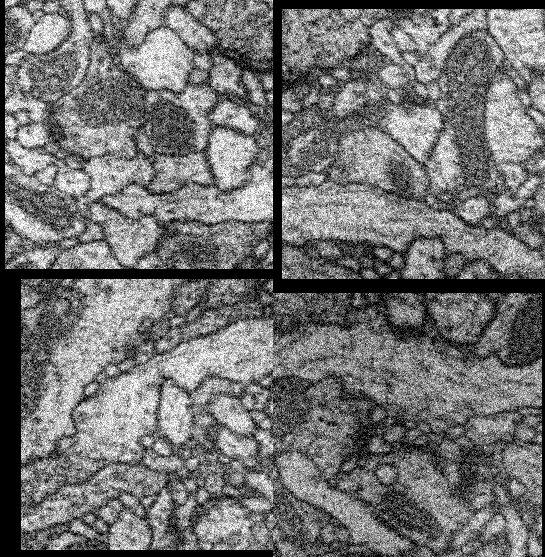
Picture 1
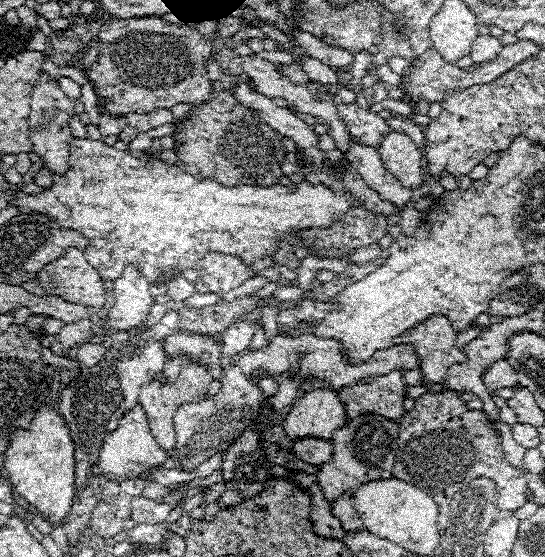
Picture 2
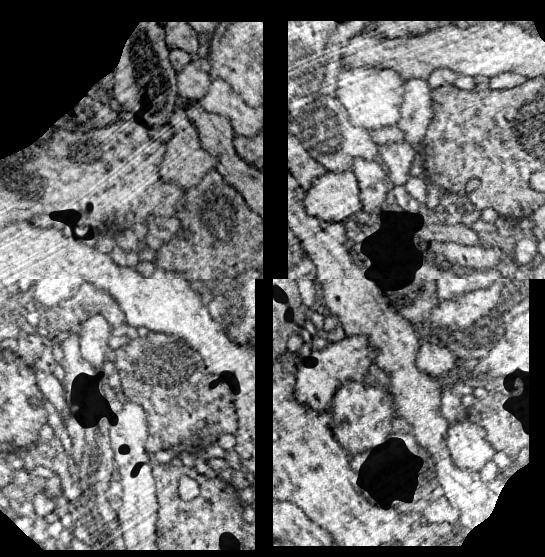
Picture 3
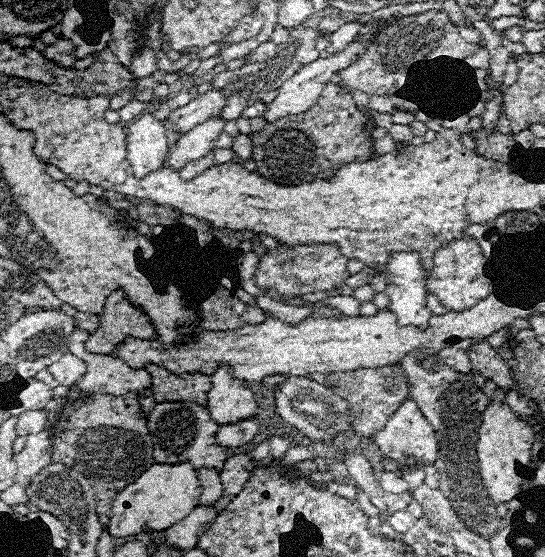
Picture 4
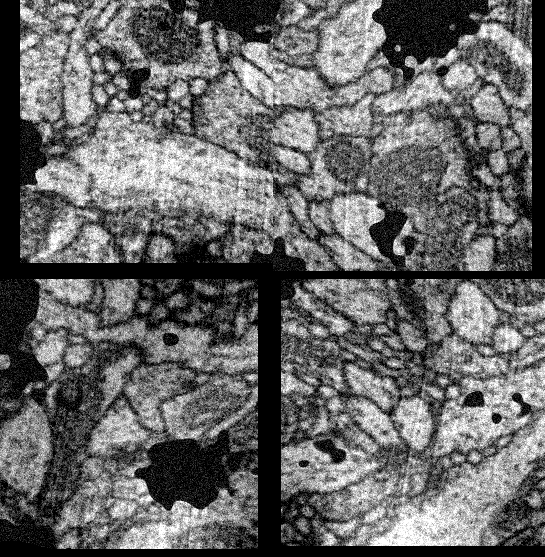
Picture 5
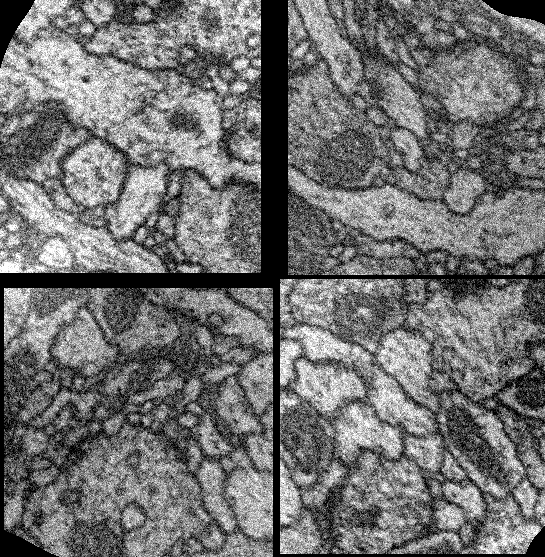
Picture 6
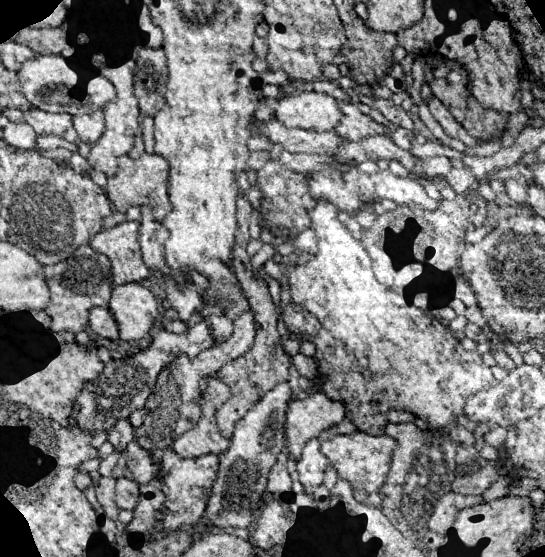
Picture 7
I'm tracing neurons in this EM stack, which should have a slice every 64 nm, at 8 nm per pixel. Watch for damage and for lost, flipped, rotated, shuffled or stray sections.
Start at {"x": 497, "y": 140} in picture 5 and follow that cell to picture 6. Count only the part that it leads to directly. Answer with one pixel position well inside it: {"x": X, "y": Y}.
{"x": 446, "y": 516}

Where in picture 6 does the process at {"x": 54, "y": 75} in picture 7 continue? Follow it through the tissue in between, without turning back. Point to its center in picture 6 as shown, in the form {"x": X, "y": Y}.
{"x": 475, "y": 436}

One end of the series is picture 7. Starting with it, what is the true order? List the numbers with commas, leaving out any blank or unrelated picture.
7, 2, 5, 4, 1, 3, 6

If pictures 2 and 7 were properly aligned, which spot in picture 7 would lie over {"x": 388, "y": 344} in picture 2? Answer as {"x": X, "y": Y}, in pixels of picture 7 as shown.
{"x": 167, "y": 217}

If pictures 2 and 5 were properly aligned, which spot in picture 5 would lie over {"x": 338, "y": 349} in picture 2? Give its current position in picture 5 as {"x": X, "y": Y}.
{"x": 311, "y": 81}

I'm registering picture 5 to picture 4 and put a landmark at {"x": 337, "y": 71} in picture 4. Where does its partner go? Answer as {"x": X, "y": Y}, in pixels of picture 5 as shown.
{"x": 221, "y": 60}

